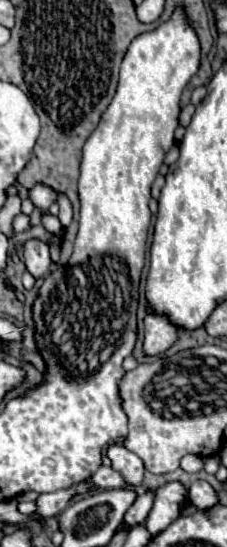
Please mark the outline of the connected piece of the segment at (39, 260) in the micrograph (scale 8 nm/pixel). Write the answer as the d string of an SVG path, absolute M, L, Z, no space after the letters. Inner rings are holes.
M29 239L23 245L25 255L25 267L33 277L45 277L49 273L51 257L49 257L49 245L39 239Z

